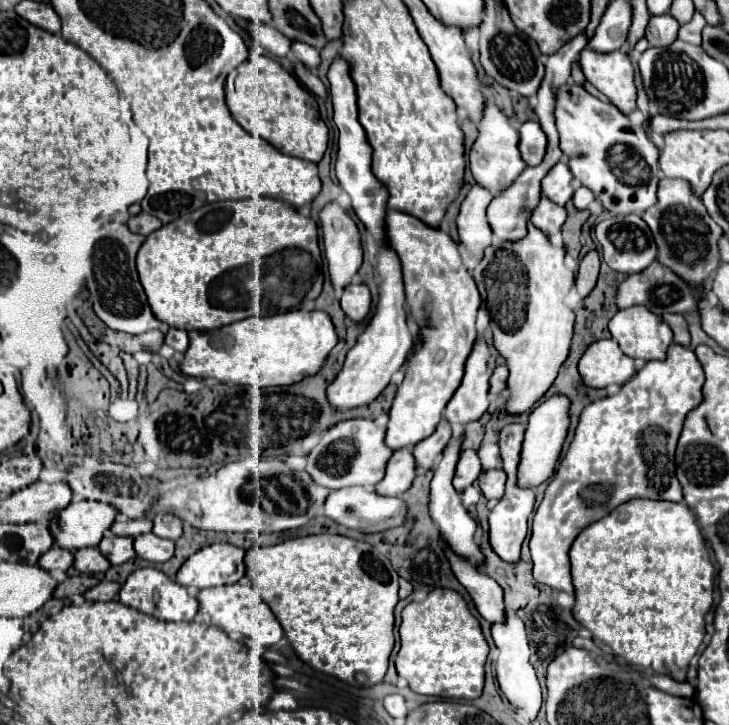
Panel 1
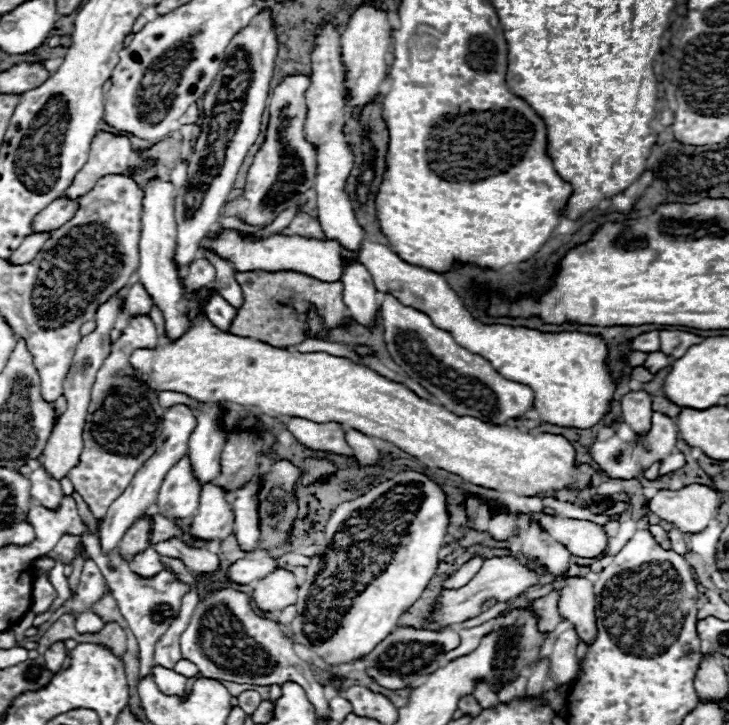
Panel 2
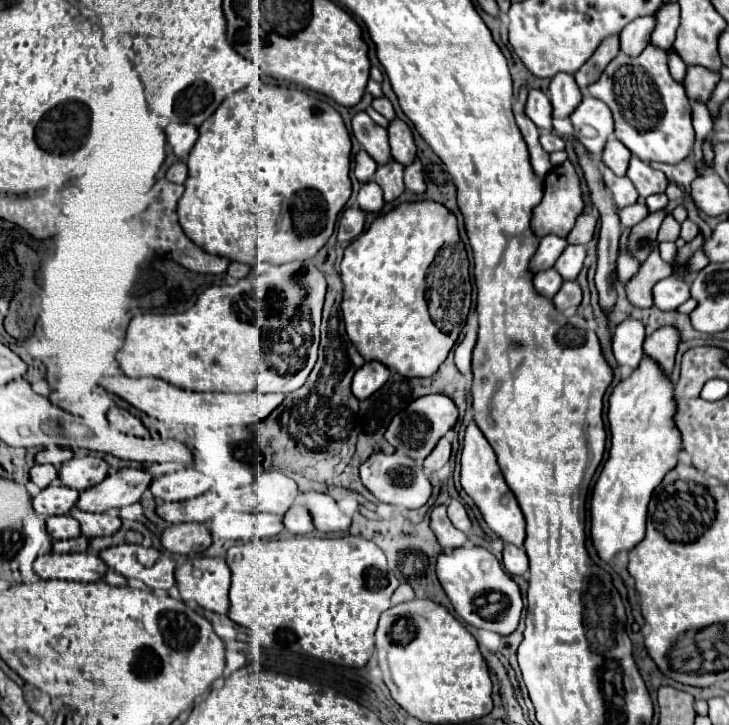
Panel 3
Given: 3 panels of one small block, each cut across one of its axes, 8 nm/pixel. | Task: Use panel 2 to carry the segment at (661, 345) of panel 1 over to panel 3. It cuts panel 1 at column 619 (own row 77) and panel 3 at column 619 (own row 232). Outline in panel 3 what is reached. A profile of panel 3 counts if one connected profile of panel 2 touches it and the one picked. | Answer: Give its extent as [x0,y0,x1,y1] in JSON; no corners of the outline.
[612,320,644,368]

